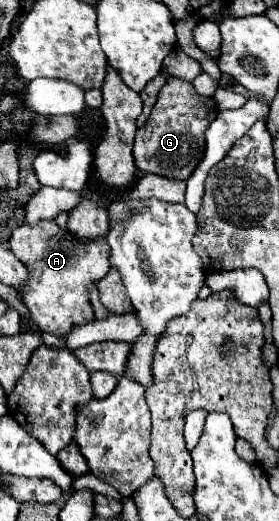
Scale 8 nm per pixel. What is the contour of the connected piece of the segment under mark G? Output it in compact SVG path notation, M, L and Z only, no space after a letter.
M170 78L158 94L158 102L152 108L148 122L136 130L134 140L134 162L140 172L158 174L172 180L188 180L192 170L204 158L204 132L214 122L218 114L214 98L196 94L190 82L180 78Z

